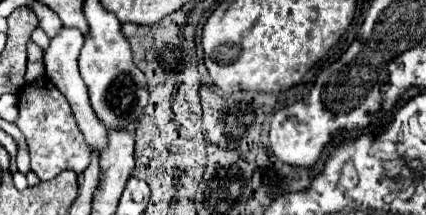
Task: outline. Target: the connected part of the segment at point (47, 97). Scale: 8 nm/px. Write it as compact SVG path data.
M40 78L32 84L24 84L18 92L18 120L16 126L26 136L30 148L32 172L40 180L52 180L64 170L74 170L82 174L90 164L90 148L82 140L82 132L78 132L78 124L74 124L74 116L70 112L70 104L66 98L50 84L50 80Z

